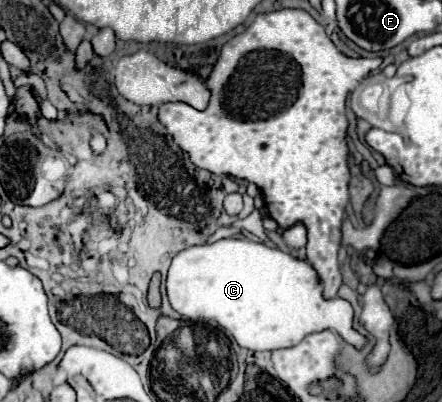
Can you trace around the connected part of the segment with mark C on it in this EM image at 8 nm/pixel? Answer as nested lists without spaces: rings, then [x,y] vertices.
[[[219,239],[215,243],[193,245],[177,253],[167,273],[167,297],[171,307],[181,317],[191,321],[215,321],[235,337],[239,347],[249,351],[289,349],[303,341],[309,333],[319,333],[325,329],[335,331],[355,349],[363,349],[369,343],[369,339],[353,327],[355,313],[351,303],[341,297],[323,297],[321,279],[307,259],[297,259],[281,249],[273,249],[251,239]]]

